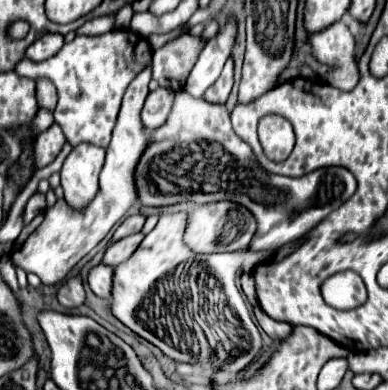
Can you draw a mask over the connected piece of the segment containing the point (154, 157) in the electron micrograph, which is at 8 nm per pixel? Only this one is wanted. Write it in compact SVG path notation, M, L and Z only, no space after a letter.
M183 35L153 53L153 79L157 79L161 87L171 87L175 91L175 103L163 127L153 131L149 147L137 163L137 197L141 205L147 207L163 207L183 201L203 205L221 199L241 203L257 219L257 231L249 249L275 251L281 245L303 237L331 211L341 207L355 193L357 181L345 167L317 169L299 179L265 173L247 143L233 133L225 105L213 105L183 91L201 47L203 41L199 37Z

